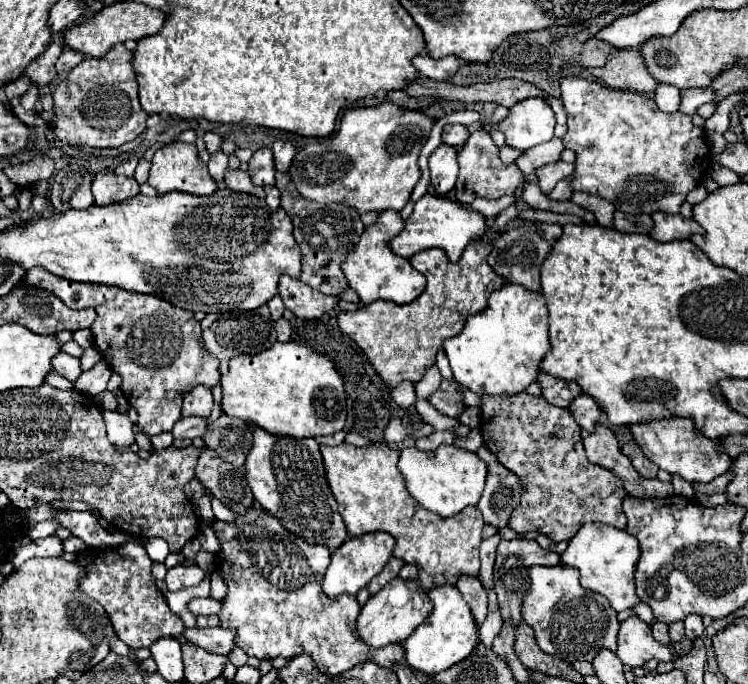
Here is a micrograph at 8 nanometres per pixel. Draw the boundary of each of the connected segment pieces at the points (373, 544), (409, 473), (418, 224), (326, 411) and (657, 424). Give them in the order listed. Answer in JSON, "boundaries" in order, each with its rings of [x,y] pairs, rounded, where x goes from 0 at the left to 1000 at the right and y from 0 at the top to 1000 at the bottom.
{"boundaries":[[[[500,776],[500,779],[481,782],[481,785],[468,785],[465,791],[457,794],[457,800],[452,800],[444,808],[444,823],[441,823],[441,829],[433,841],[433,849],[430,849],[433,867],[441,873],[449,873],[457,867],[476,870],[484,858],[492,855],[492,849],[500,841],[505,841],[511,835],[516,820],[524,814],[524,803],[527,803],[527,785],[513,776]]],[[[540,654],[535,659],[532,686],[543,697],[545,721],[572,747],[588,753],[588,756],[604,756],[612,747],[618,747],[626,738],[636,738],[647,703],[650,703],[650,680],[644,671],[636,668],[636,662],[612,656],[612,654],[586,654],[578,662],[561,659],[556,654]]],[[[567,285],[553,297],[551,314],[543,320],[540,335],[521,352],[521,364],[535,373],[548,379],[553,370],[575,364],[575,361],[588,361],[599,370],[602,382],[612,382],[623,358],[650,341],[650,320],[628,306],[620,306],[612,294],[602,294],[599,288],[580,288],[580,285]]],[[[396,499],[369,501],[345,519],[318,519],[307,525],[305,548],[294,551],[297,560],[297,601],[307,610],[340,618],[358,633],[382,639],[425,639],[455,630],[463,618],[463,572],[447,531],[425,513]]],[[[922,610],[872,613],[872,615],[845,621],[842,630],[845,630],[850,648],[858,654],[858,659],[866,671],[872,671],[882,686],[912,694],[922,706],[925,703],[949,706],[960,694],[971,692],[971,686],[979,677],[979,671],[963,659],[965,645],[963,642],[947,642],[947,639],[936,636]]]]}

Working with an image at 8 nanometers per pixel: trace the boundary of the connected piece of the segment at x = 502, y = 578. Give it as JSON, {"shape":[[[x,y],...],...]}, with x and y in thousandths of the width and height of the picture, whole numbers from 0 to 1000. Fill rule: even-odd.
{"shape":[[[687,788],[687,791],[671,791],[666,797],[663,823],[660,823],[660,864],[666,867],[666,887],[671,905],[684,908],[684,914],[698,911],[698,879],[703,861],[709,861],[706,835],[714,826],[749,826],[749,811],[735,803],[725,803],[714,788]]]}

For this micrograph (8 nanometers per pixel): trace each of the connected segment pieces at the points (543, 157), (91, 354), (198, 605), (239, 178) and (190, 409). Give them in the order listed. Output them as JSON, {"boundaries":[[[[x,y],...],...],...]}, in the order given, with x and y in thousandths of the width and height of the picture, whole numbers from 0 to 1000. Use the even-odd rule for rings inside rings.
{"boundaries":[[[[738,200],[735,206],[725,209],[725,212],[717,212],[717,215],[709,215],[703,218],[693,232],[690,232],[690,241],[695,244],[695,250],[701,253],[701,268],[697,268],[690,278],[691,295],[698,298],[697,284],[703,272],[705,257],[711,256],[719,244],[730,241],[730,238],[738,238],[738,235],[746,235],[749,232],[749,224],[751,224],[754,212],[746,200]]],[[[123,504],[123,507],[118,507],[115,513],[112,513],[112,519],[110,519],[110,542],[118,542],[118,539],[123,539],[134,525],[136,525],[136,519],[131,516],[134,510],[128,507],[128,504]]],[[[275,873],[275,876],[257,876],[254,882],[251,882],[251,890],[254,890],[254,896],[257,899],[283,899],[283,896],[291,896],[294,893],[294,879],[286,879],[283,873]]],[[[305,247],[299,265],[302,265],[302,273],[310,276],[310,279],[334,282],[334,285],[342,285],[342,288],[350,288],[350,291],[353,291],[353,276],[337,268],[332,250],[321,250],[321,247],[313,247],[313,250],[310,250],[310,247]]],[[[262,563],[243,577],[243,610],[251,607],[281,607],[283,601],[283,572],[275,563]]]]}

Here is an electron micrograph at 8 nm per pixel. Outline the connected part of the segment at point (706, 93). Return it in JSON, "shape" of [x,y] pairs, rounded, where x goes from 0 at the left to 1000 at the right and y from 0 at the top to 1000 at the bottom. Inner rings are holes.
{"shape":[[[930,127],[930,130],[912,130],[912,151],[909,151],[909,162],[928,168],[930,159],[941,151],[949,151],[955,142],[949,127]]]}

